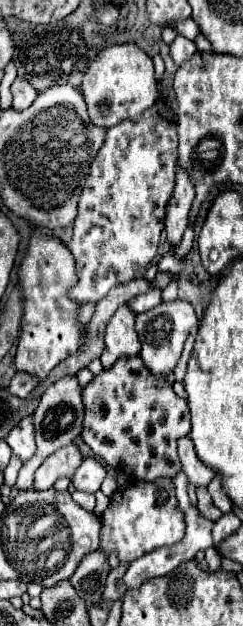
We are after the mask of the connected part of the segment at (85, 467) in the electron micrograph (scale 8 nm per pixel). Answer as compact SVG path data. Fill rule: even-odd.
M84 459L82 465L78 467L72 483L80 491L96 493L100 489L100 485L102 485L104 477L106 477L106 471L104 471L104 467L96 459Z

